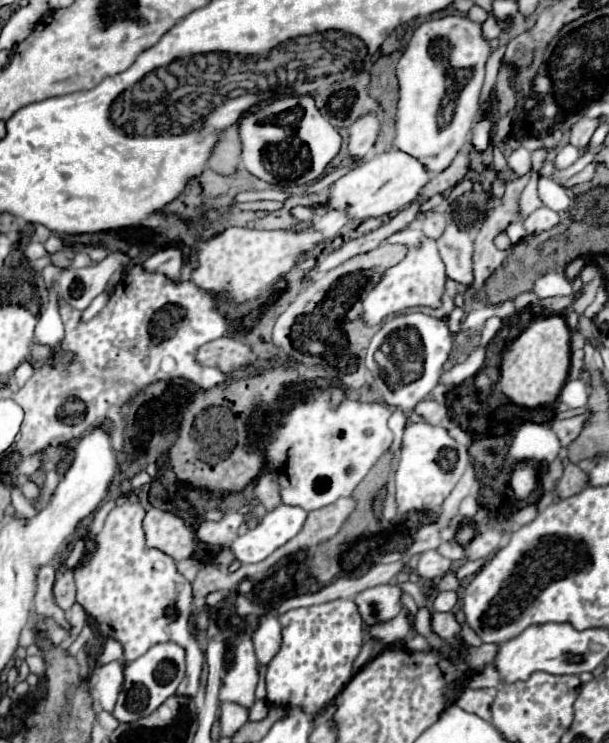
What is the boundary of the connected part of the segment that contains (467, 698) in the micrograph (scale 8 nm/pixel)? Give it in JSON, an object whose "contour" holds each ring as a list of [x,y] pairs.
{"contour":[[[466,688],[460,698],[456,700],[456,704],[472,714],[478,714],[484,720],[490,720],[490,704],[494,702],[494,696],[488,690],[472,690]]]}

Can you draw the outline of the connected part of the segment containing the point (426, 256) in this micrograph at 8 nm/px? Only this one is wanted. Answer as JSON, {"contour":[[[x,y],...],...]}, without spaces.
{"contour":[[[406,228],[394,236],[400,236],[400,242],[404,246],[408,246],[408,254],[404,260],[400,260],[396,266],[388,268],[380,282],[368,292],[368,296],[362,302],[362,320],[366,326],[376,326],[380,324],[384,318],[398,314],[406,308],[414,308],[414,306],[428,306],[428,308],[438,308],[442,304],[442,294],[444,294],[444,286],[446,286],[446,270],[444,270],[444,262],[438,254],[436,242],[426,238],[422,232]]]}

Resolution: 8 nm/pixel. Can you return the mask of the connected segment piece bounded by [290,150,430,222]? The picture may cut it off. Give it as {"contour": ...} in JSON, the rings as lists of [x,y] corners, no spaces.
{"contour":[[[390,150],[384,154],[378,154],[376,158],[356,166],[352,172],[336,180],[328,188],[328,202],[326,204],[316,204],[316,206],[294,206],[290,210],[292,218],[298,222],[312,222],[326,214],[328,210],[342,210],[350,220],[366,220],[374,216],[386,216],[386,214],[396,214],[404,206],[408,206],[420,188],[428,182],[430,174],[428,170],[422,168],[422,164],[408,154],[402,154],[400,150]]]}

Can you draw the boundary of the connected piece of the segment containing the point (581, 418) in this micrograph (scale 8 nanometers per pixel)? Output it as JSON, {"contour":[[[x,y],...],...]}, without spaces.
{"contour":[[[582,412],[582,414],[574,416],[574,418],[566,418],[562,422],[554,422],[554,432],[556,432],[560,444],[568,446],[572,440],[576,440],[578,434],[582,432],[584,424],[588,422],[588,418],[590,418],[590,412]]]}

